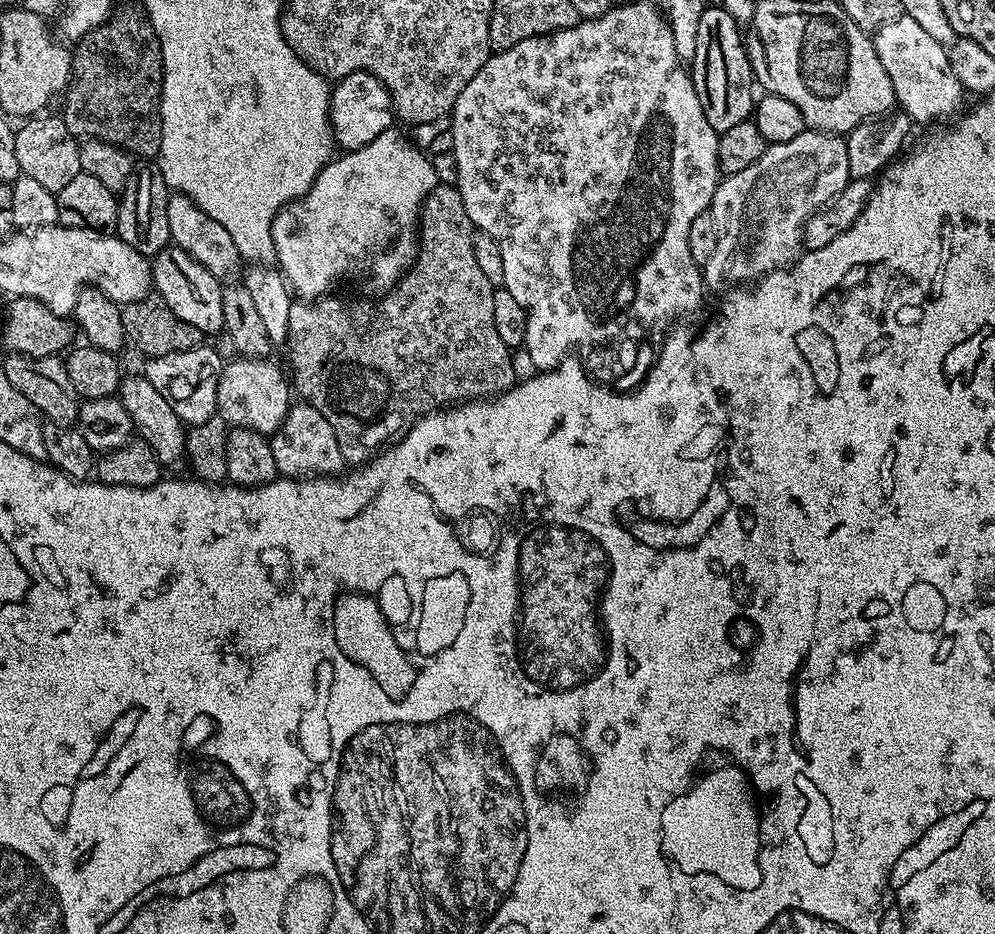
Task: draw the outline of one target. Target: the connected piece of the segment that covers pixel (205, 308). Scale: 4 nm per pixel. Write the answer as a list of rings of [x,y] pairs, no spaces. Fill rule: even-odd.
[[[175,246],[163,248],[150,264],[152,270],[152,288],[155,295],[160,296],[182,318],[182,322],[187,322],[189,326],[194,326],[197,330],[202,330],[205,334],[220,332],[224,327],[222,318],[222,294],[224,289],[221,281],[206,266],[194,262],[186,250]]]

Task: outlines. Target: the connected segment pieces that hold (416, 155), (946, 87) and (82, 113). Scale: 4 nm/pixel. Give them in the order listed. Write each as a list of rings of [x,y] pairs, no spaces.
[[[396,130],[383,132],[378,134],[378,138],[374,138],[374,142],[366,142],[366,146],[362,146],[358,150],[344,152],[329,160],[323,170],[316,175],[316,180],[310,186],[308,193],[300,197],[300,199],[292,201],[290,204],[285,204],[281,208],[272,223],[272,241],[276,251],[275,263],[278,265],[279,271],[282,273],[289,289],[297,297],[303,298],[308,302],[315,301],[317,298],[323,298],[333,291],[332,283],[336,279],[344,280],[347,276],[352,276],[355,272],[362,271],[367,264],[368,272],[372,275],[372,284],[374,287],[380,288],[379,290],[391,289],[405,275],[406,269],[411,265],[418,251],[417,232],[420,207],[424,204],[425,198],[430,194],[430,190],[434,190],[438,183],[435,166],[423,154],[425,153],[407,135],[399,136]]]
[[[903,15],[886,22],[876,29],[874,43],[878,62],[890,74],[897,105],[911,121],[917,125],[932,124],[943,116],[955,117],[965,107],[966,93],[958,78],[954,78],[954,70],[950,70],[947,47],[934,42],[914,18]]]
[[[113,8],[107,20],[75,41],[72,78],[66,89],[68,101],[62,119],[72,136],[103,138],[131,152],[133,157],[156,158],[162,146],[160,91],[164,63],[152,24],[136,8]]]

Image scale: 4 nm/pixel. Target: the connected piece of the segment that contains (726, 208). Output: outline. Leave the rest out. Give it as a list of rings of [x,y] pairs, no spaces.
[[[806,130],[798,134],[798,138],[790,138],[790,142],[765,147],[762,158],[758,158],[754,166],[746,166],[742,174],[723,177],[717,183],[710,205],[714,226],[718,230],[718,246],[714,246],[710,262],[703,265],[705,285],[709,289],[744,286],[778,268],[789,267],[801,251],[804,223],[848,185],[848,170],[847,142],[843,135]]]

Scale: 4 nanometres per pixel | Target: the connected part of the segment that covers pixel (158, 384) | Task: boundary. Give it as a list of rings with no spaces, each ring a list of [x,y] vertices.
[[[201,346],[194,350],[178,350],[178,354],[162,354],[151,357],[142,368],[142,374],[158,389],[158,394],[170,402],[170,410],[178,414],[178,418],[186,426],[206,422],[217,415],[216,399],[218,398],[218,382],[224,369],[225,361],[209,346]]]

